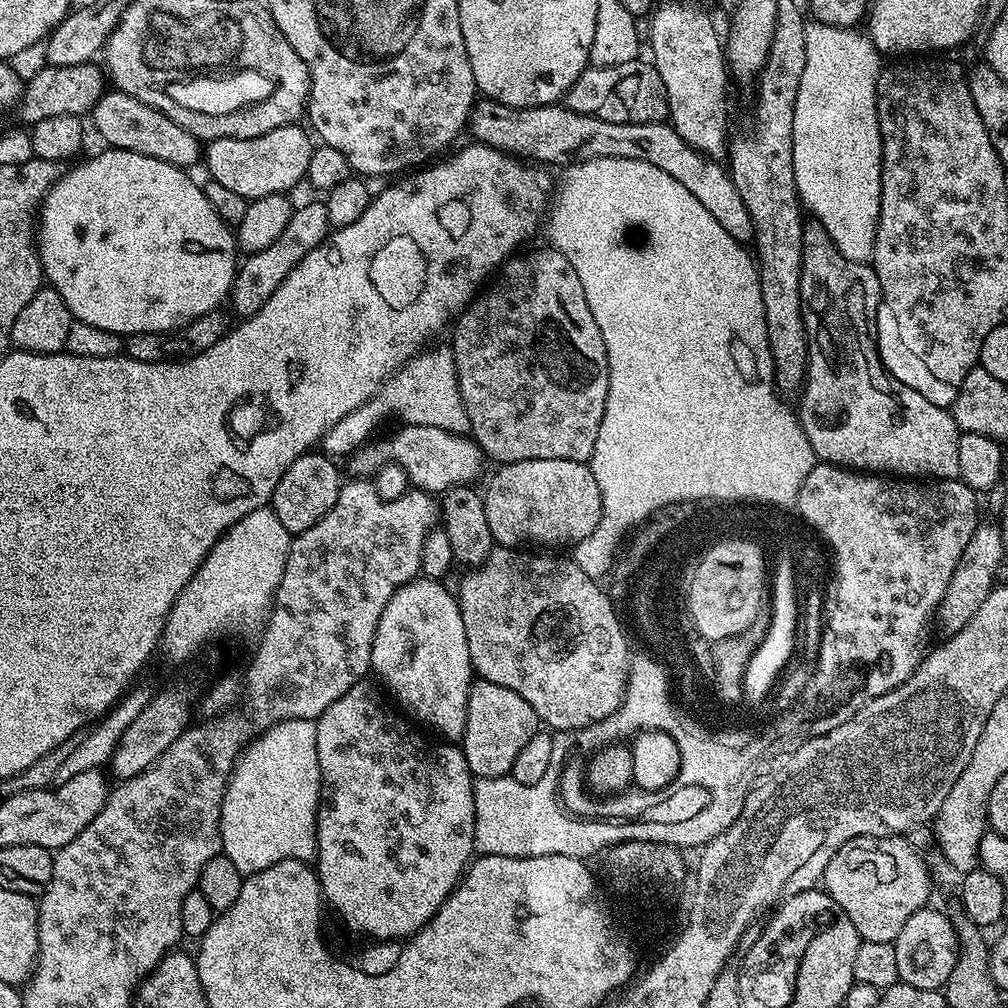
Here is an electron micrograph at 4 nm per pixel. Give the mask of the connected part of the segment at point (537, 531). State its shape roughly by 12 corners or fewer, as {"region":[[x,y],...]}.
{"region":[[527,459],[483,491],[501,547],[575,544],[597,528],[588,464]]}

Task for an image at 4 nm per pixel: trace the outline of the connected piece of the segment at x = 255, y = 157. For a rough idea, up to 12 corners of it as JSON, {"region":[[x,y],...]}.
{"region":[[299,123],[207,141],[207,175],[248,201],[291,193],[313,137]]}

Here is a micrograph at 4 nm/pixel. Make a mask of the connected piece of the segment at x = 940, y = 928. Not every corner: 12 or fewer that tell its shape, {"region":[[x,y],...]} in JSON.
{"region":[[920,908],[893,944],[901,983],[938,990],[959,944],[941,909]]}

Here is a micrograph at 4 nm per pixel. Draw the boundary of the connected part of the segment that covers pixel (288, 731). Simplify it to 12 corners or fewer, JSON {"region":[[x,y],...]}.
{"region":[[315,720],[241,751],[220,807],[245,874],[316,859]]}

